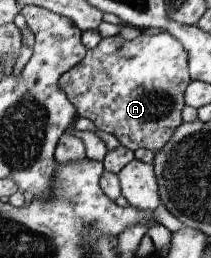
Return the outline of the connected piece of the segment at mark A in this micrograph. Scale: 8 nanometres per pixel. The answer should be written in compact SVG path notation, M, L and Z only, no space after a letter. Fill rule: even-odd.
M165 31L159 33L159 35L146 35L142 33L132 41L123 39L119 34L116 37L103 38L97 47L87 50L87 56L80 64L60 78L60 87L67 97L71 99L72 105L76 107L78 118L87 118L91 120L97 127L97 130L115 136L115 138L119 140L121 146L125 146L127 149L135 151L139 148L145 148L157 154L165 148L165 145L168 144L170 140L172 140L176 130L183 124L182 110L187 106L187 103L184 101L184 94L187 92L188 86L192 84L192 81L187 48L183 43L179 42L175 37L172 37L171 34Z

